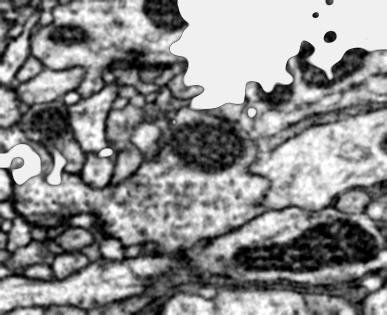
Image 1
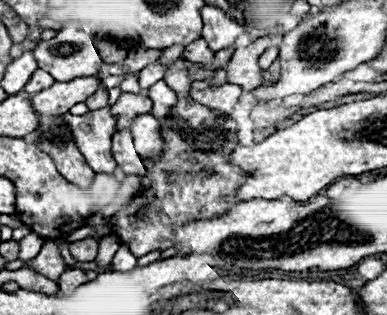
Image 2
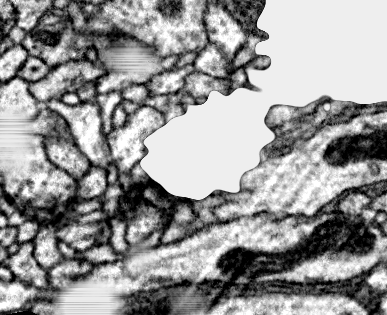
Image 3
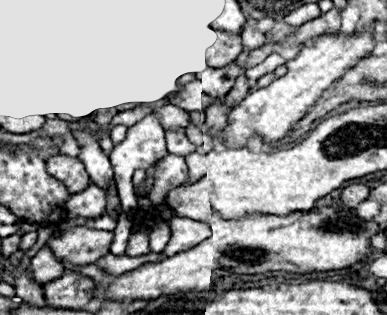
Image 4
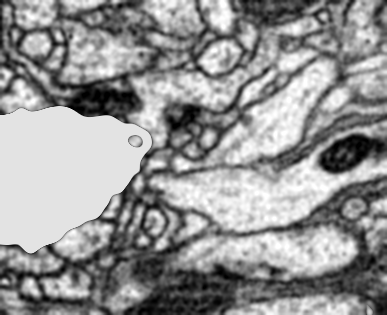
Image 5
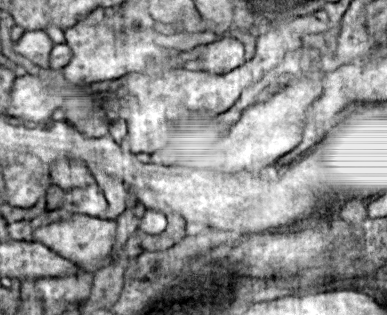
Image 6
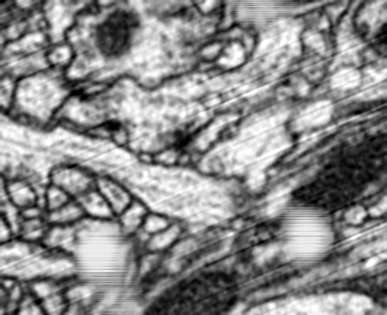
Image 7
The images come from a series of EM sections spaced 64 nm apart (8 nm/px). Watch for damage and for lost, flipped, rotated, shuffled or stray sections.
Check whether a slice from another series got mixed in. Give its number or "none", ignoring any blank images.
none

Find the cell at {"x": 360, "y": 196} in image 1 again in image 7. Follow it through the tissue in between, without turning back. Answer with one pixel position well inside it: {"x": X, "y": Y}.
{"x": 356, "y": 215}

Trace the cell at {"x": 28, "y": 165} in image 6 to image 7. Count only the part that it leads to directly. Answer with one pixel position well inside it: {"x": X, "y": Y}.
{"x": 22, "y": 194}

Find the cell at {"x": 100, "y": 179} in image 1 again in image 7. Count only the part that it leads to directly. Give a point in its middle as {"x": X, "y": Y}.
{"x": 94, "y": 204}

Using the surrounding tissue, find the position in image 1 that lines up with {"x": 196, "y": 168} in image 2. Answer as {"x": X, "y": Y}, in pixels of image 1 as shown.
{"x": 203, "y": 180}

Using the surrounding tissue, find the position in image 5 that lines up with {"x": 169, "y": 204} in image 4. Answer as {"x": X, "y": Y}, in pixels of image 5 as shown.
{"x": 169, "y": 193}

